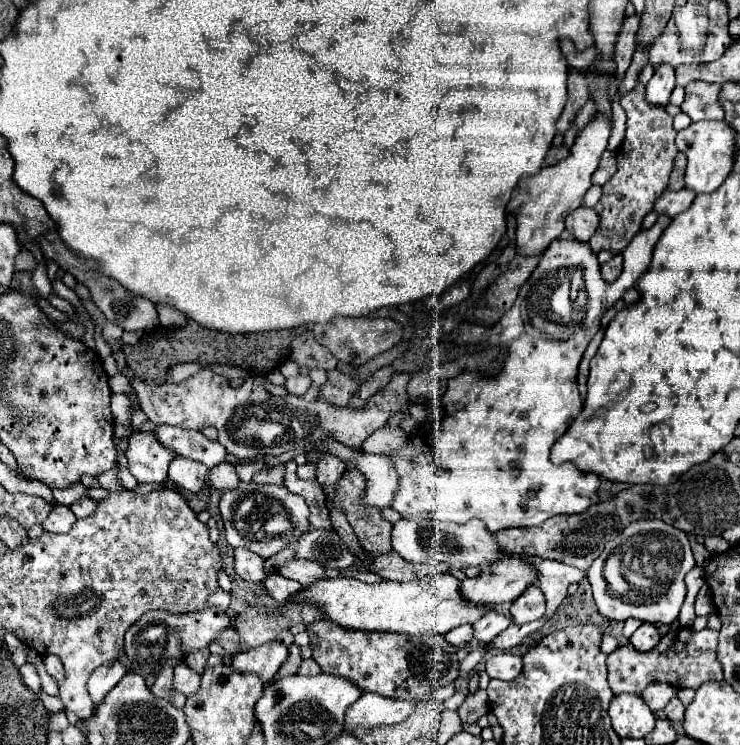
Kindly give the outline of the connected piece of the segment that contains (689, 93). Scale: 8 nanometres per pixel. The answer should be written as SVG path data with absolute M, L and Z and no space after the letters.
M693 80L685 86L685 102L681 110L693 120L723 120L723 108L717 102L721 86L703 80Z

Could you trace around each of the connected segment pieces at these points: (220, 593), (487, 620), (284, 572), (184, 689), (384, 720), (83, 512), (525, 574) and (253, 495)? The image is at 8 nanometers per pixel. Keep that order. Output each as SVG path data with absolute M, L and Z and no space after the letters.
M217 588L211 596L209 596L209 606L219 606L219 608L227 608L229 606L229 600L231 600L231 594L229 592L225 592L223 588Z
M491 610L491 612L485 614L479 622L473 624L475 638L477 638L481 644L489 644L489 642L493 642L495 636L499 636L509 624L511 624L511 620L507 620L505 616L497 614L495 610Z
M293 558L293 560L287 560L277 572L281 576L285 576L285 578L297 580L303 588L309 588L313 582L317 582L317 580L323 578L325 568L319 562L313 562L313 560Z
M181 662L175 668L175 678L173 678L173 686L175 690L179 690L181 694L189 696L195 694L199 690L199 674L195 670L191 670L185 662Z
M365 692L345 714L345 728L357 726L389 726L405 720L419 700L387 698L375 692Z
M81 498L81 500L77 500L75 504L71 504L71 510L73 510L73 514L75 514L77 518L89 516L89 514L93 512L93 508L95 508L95 500L91 500L91 498Z
M517 554L517 556L511 556L511 558L509 556L501 558L501 560L493 562L493 566L489 564L475 578L465 578L461 582L461 594L465 594L469 598L469 602L495 606L495 604L501 604L501 602L513 602L517 596L521 596L535 582L537 582L535 556L533 554Z
M241 482L237 488L225 490L221 494L219 510L225 524L227 544L233 548L243 546L261 558L271 558L309 530L309 508L305 504L305 498L289 492L285 486Z

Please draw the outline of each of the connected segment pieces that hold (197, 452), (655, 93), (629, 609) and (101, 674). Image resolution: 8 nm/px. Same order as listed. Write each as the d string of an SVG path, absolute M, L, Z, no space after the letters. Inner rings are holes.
M157 426L153 434L165 448L173 450L179 456L199 460L207 468L215 468L217 464L225 462L225 448L219 442L211 442L203 434L193 434L177 426Z
M659 64L647 82L647 102L665 106L675 88L675 68L669 64Z
M643 520L627 526L619 538L605 546L601 556L587 570L587 578L591 582L597 608L605 618L619 622L625 622L627 618L639 618L643 622L671 624L679 616L685 600L687 590L683 578L693 566L695 558L685 532L661 520ZM643 554L649 554L651 560L635 570L631 562Z
M113 662L113 664L109 664L109 666L101 666L101 668L97 668L97 670L91 674L91 678L89 678L89 682L87 682L87 690L89 690L91 698L93 698L95 708L103 702L103 698L107 696L107 692L109 692L111 688L115 688L117 682L119 682L125 674L127 674L127 670L125 670L125 666L123 666L121 662Z

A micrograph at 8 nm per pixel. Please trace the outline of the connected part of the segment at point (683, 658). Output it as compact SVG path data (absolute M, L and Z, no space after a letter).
M703 628L703 630L689 630L689 644L679 642L673 632L665 634L661 642L649 650L649 652L639 652L631 644L619 646L615 652L607 656L607 666L609 666L609 686L613 694L641 694L649 684L655 682L665 682L675 688L693 688L697 690L703 682L709 680L723 680L723 670L721 664L717 662L715 650L717 650L717 630Z

